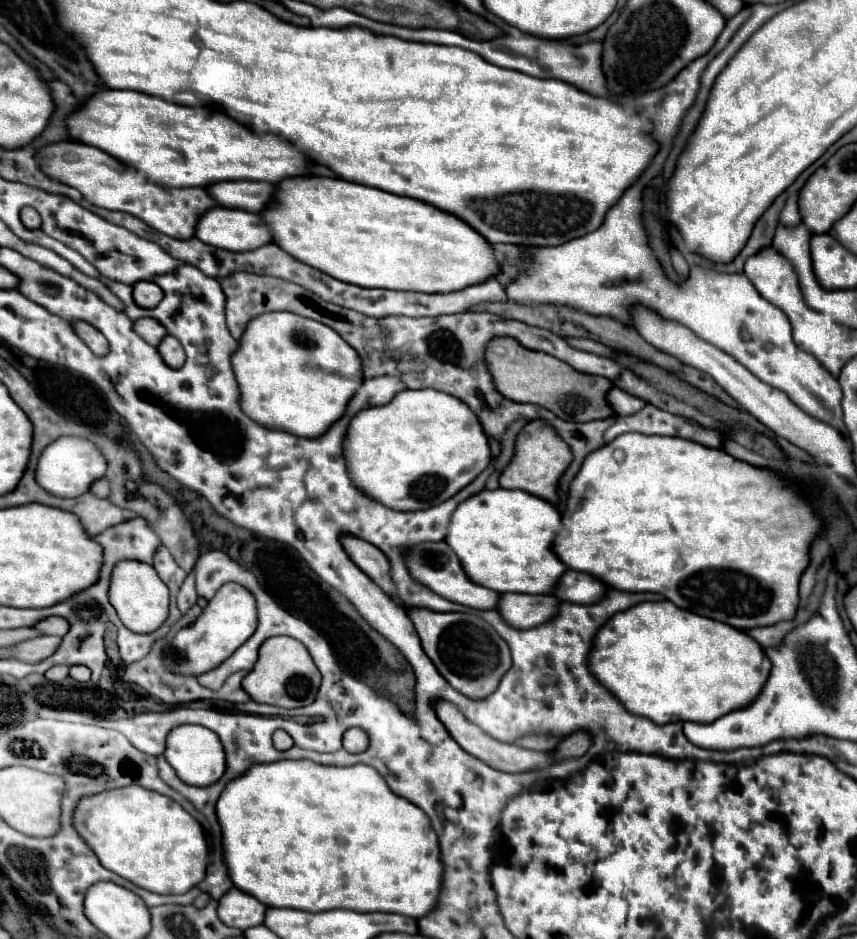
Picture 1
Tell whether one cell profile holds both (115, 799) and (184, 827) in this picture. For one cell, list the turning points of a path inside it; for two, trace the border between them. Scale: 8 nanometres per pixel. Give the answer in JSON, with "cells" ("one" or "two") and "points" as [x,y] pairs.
{"cells":"one","points":[[136,821],[170,835]]}

